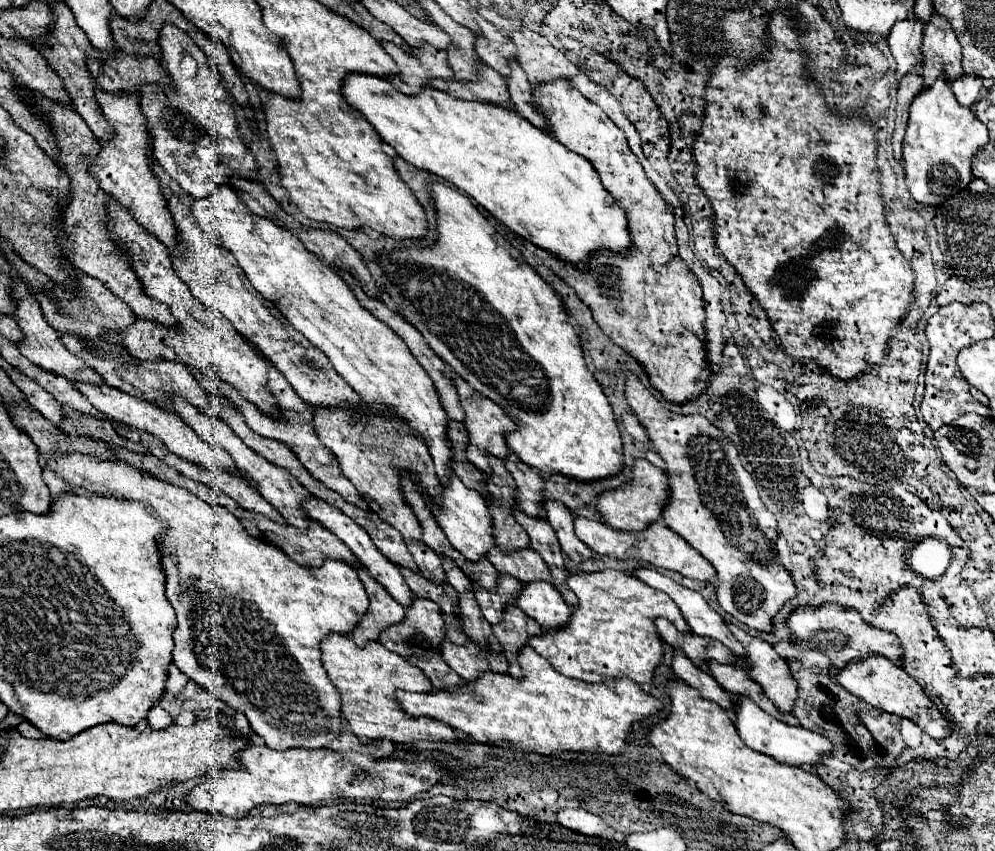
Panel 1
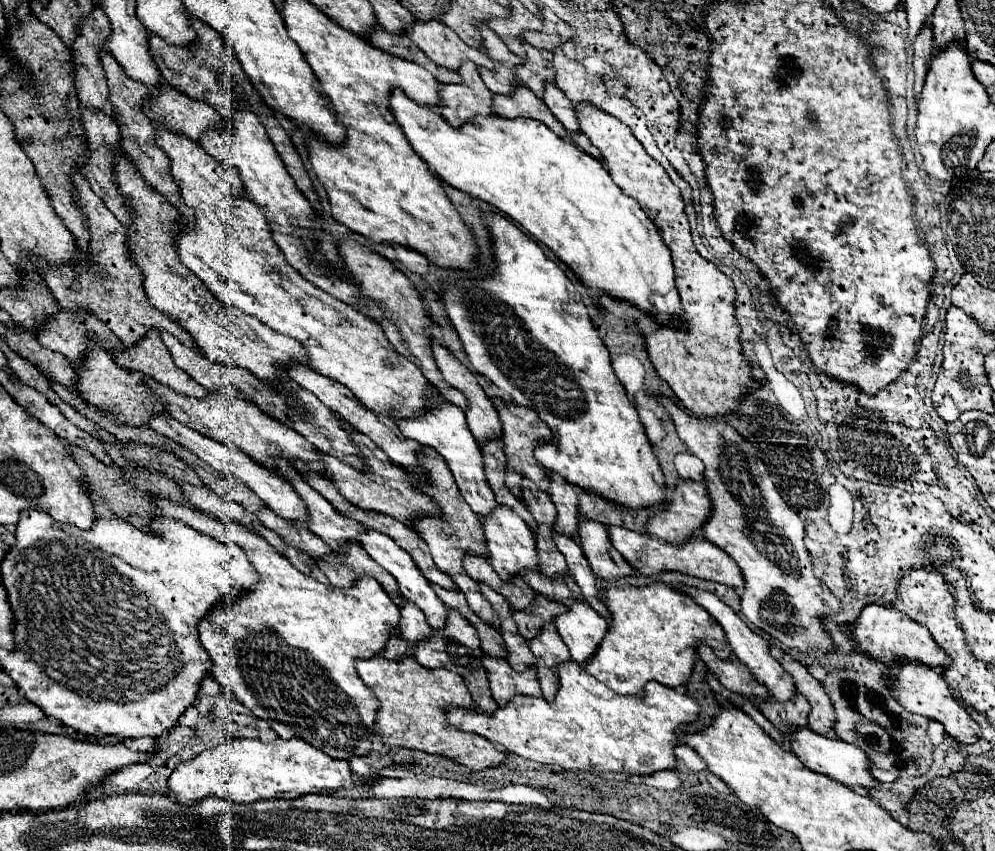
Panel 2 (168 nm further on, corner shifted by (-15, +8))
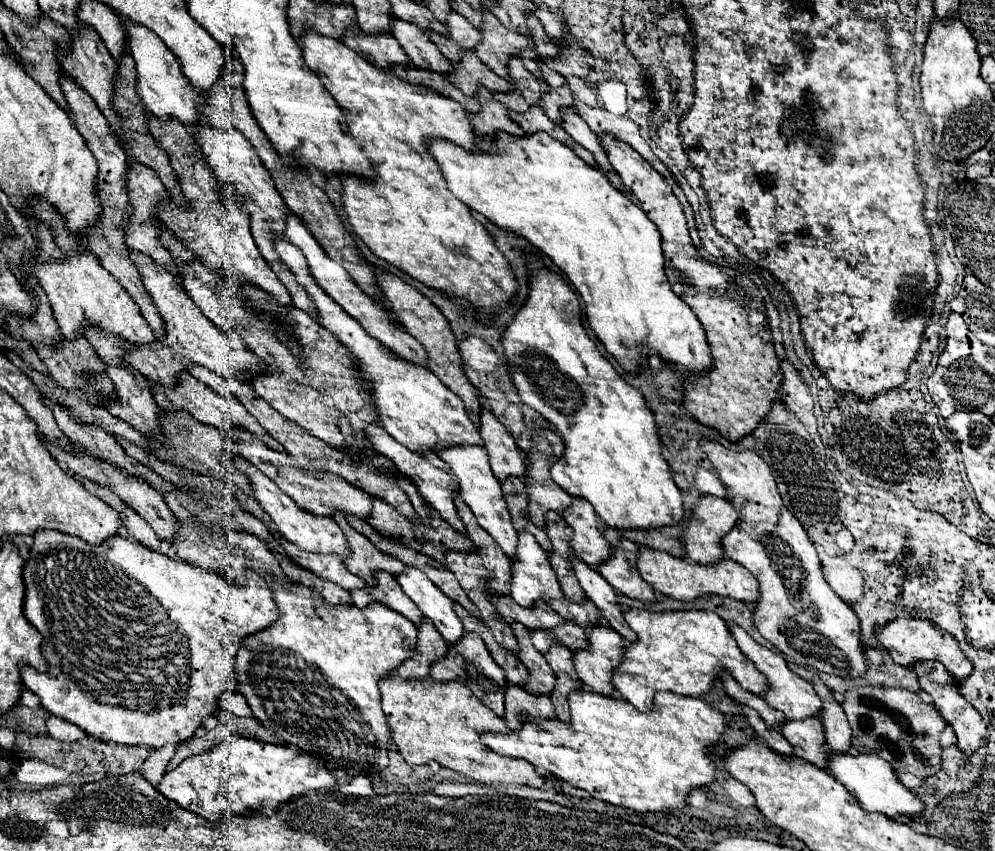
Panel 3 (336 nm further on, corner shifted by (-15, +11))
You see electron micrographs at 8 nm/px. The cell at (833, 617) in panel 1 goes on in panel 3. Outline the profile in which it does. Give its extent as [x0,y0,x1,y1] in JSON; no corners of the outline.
[876,618,972,680]

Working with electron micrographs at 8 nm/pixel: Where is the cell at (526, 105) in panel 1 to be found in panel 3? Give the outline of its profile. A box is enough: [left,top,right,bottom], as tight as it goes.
[560,108,604,156]

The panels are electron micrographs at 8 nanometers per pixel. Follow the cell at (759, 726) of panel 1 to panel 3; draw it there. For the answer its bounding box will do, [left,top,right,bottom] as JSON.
[826,752,924,818]

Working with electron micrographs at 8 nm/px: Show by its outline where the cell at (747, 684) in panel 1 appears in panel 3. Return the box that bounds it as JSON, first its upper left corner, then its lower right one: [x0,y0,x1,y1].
[780,718,828,768]

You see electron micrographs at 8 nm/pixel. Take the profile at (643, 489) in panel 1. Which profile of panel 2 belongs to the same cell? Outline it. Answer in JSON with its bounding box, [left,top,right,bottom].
[648,481,712,547]

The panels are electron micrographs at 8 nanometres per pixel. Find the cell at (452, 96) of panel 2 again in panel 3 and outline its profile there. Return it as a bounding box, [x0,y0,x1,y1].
[468,88,524,138]

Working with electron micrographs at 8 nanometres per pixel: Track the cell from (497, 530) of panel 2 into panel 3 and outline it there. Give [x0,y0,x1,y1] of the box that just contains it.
[510,532,562,608]

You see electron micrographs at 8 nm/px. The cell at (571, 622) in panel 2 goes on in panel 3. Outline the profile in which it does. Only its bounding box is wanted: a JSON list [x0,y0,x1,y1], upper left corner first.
[572,624,624,696]

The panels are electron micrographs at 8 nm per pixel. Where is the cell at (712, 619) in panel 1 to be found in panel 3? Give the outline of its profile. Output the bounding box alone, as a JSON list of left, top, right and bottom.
[728,622,822,720]

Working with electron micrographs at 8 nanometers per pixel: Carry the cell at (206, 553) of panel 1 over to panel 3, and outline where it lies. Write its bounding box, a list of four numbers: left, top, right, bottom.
[236,574,416,774]

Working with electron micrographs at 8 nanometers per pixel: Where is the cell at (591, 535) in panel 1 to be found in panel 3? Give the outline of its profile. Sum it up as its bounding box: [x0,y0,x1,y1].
[638,544,758,602]

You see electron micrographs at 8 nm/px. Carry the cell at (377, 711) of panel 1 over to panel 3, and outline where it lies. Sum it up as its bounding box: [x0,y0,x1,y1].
[378,674,544,786]

